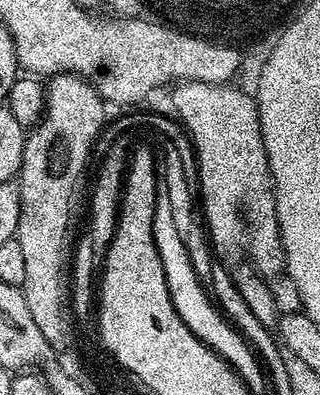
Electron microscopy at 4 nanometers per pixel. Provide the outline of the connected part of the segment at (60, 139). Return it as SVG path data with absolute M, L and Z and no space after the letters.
M56 75L53 76L45 84L46 88L46 113L42 116L41 123L35 125L35 127L27 134L26 148L24 149L24 157L22 159L22 169L16 176L16 186L18 188L18 196L20 197L20 221L18 222L17 239L20 241L20 249L24 256L24 281L22 282L22 296L24 301L28 301L28 309L32 313L32 321L36 321L36 329L40 329L40 333L44 335L47 341L55 349L61 348L61 343L66 339L66 311L68 315L68 307L62 304L62 274L67 274L68 271L68 253L66 257L66 250L68 252L72 247L72 239L70 243L70 214L74 211L74 198L78 195L78 186L82 183L82 178L86 175L86 166L91 165L92 157L90 161L90 150L95 150L96 144L99 142L99 136L104 130L104 124L107 122L106 110L108 110L107 104L104 102L101 95L94 90L93 82L87 81L81 75Z

